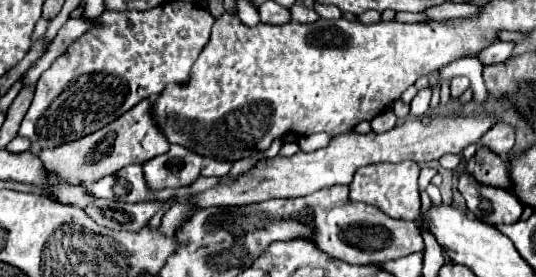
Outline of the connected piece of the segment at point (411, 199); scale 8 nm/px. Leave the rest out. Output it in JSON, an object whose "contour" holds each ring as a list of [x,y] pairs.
{"contour":[[[403,160],[397,164],[381,162],[381,164],[363,166],[355,172],[353,182],[349,184],[349,200],[375,206],[391,218],[415,220],[419,216],[419,210],[421,210],[417,176],[419,176],[419,166],[413,160]]]}

